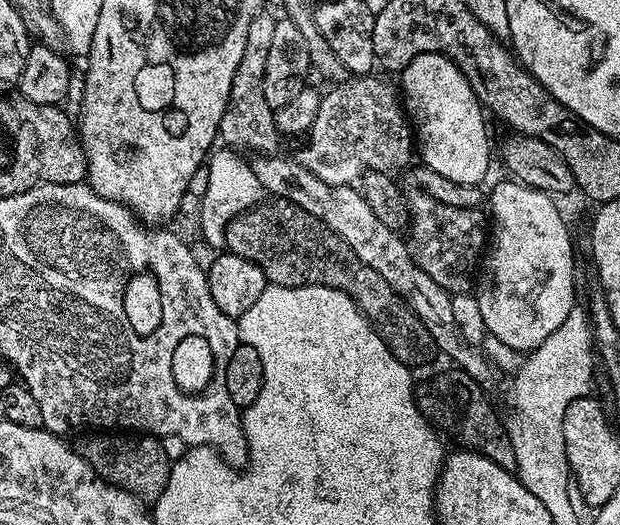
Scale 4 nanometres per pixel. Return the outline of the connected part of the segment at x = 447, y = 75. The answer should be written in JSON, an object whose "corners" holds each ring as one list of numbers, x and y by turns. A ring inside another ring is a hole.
{"corners":[[424,53,413,59,401,71,400,79,400,95,404,100,404,110,412,124,413,134,416,136,417,150,418,147,422,150,421,162,440,173,440,177,456,181,456,185,479,186,483,182,481,179,490,171,490,135,486,132,487,116,484,114,484,108,464,73,448,56]]}

